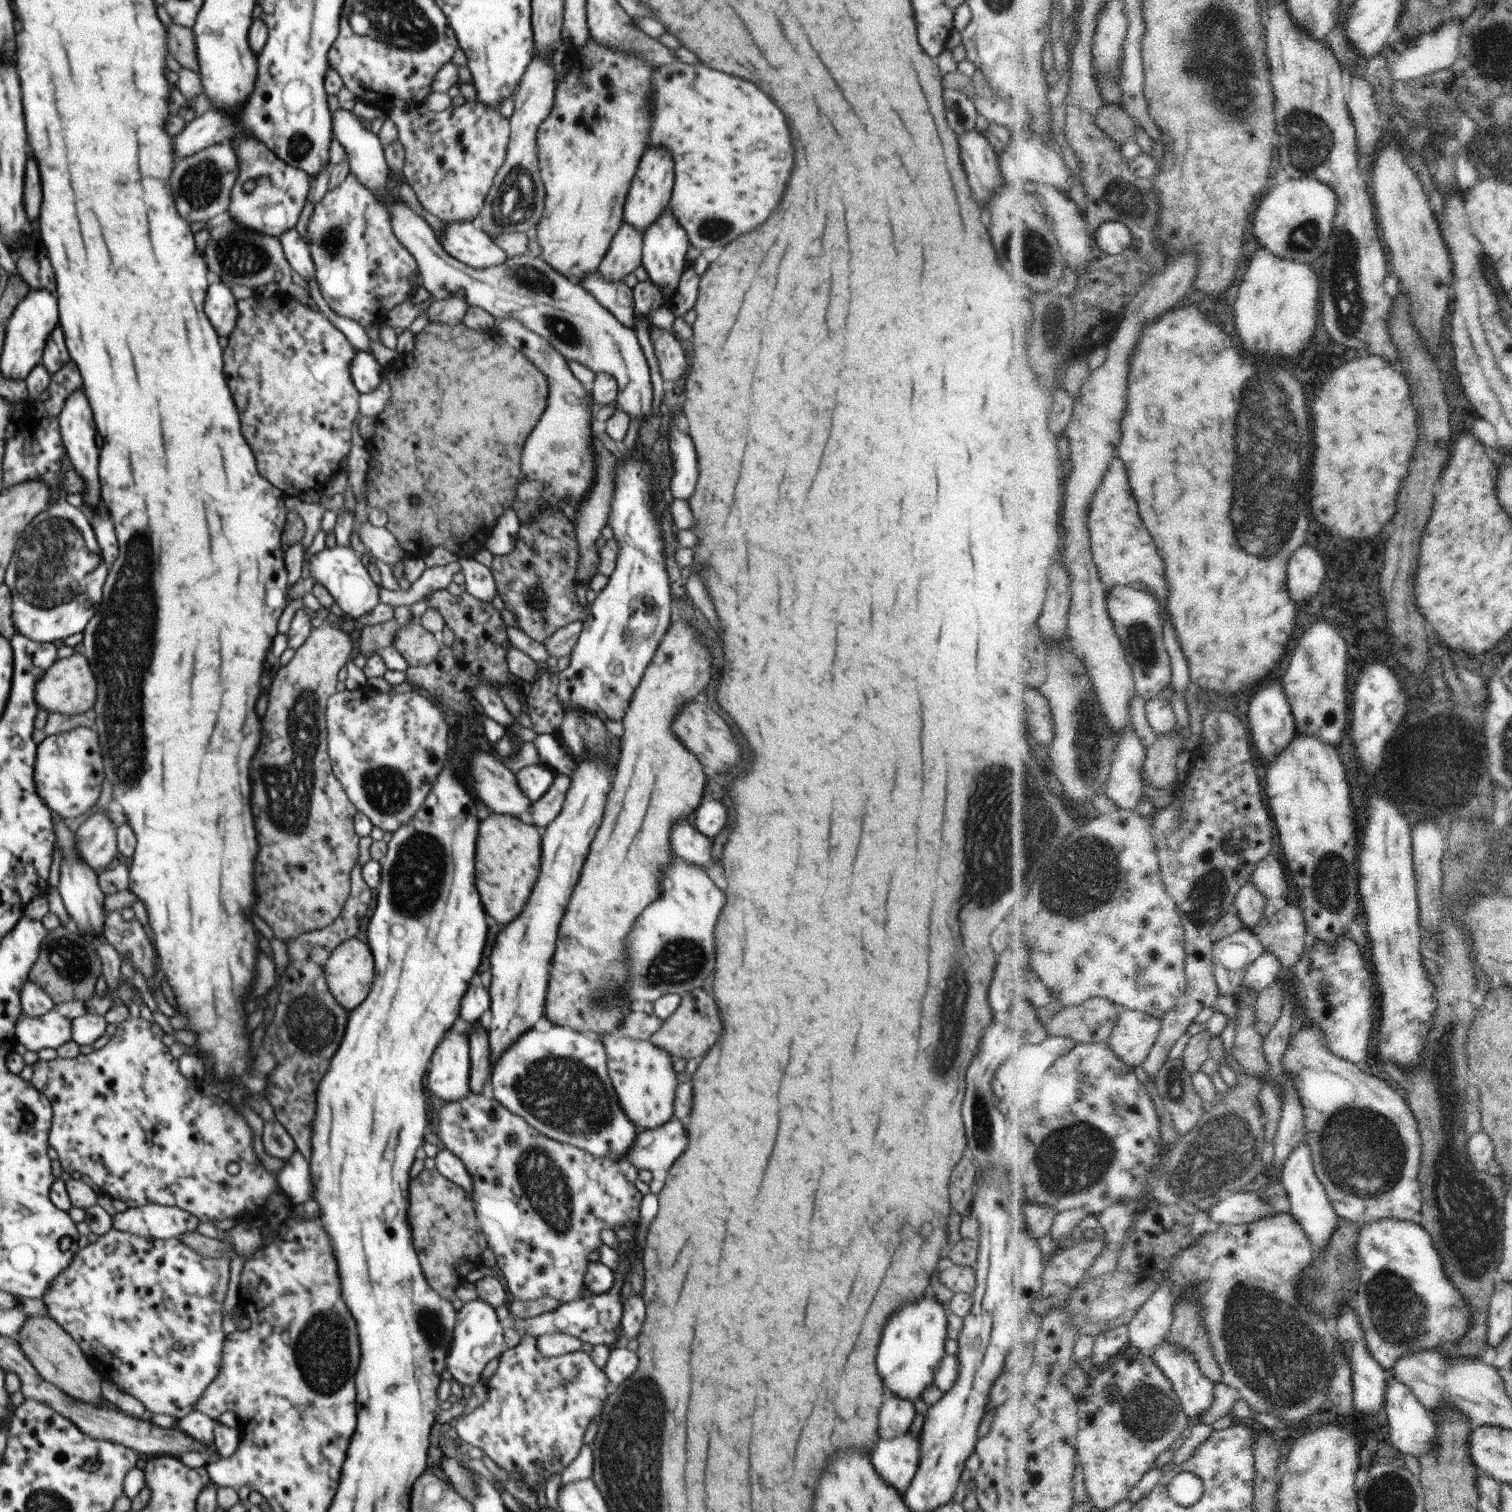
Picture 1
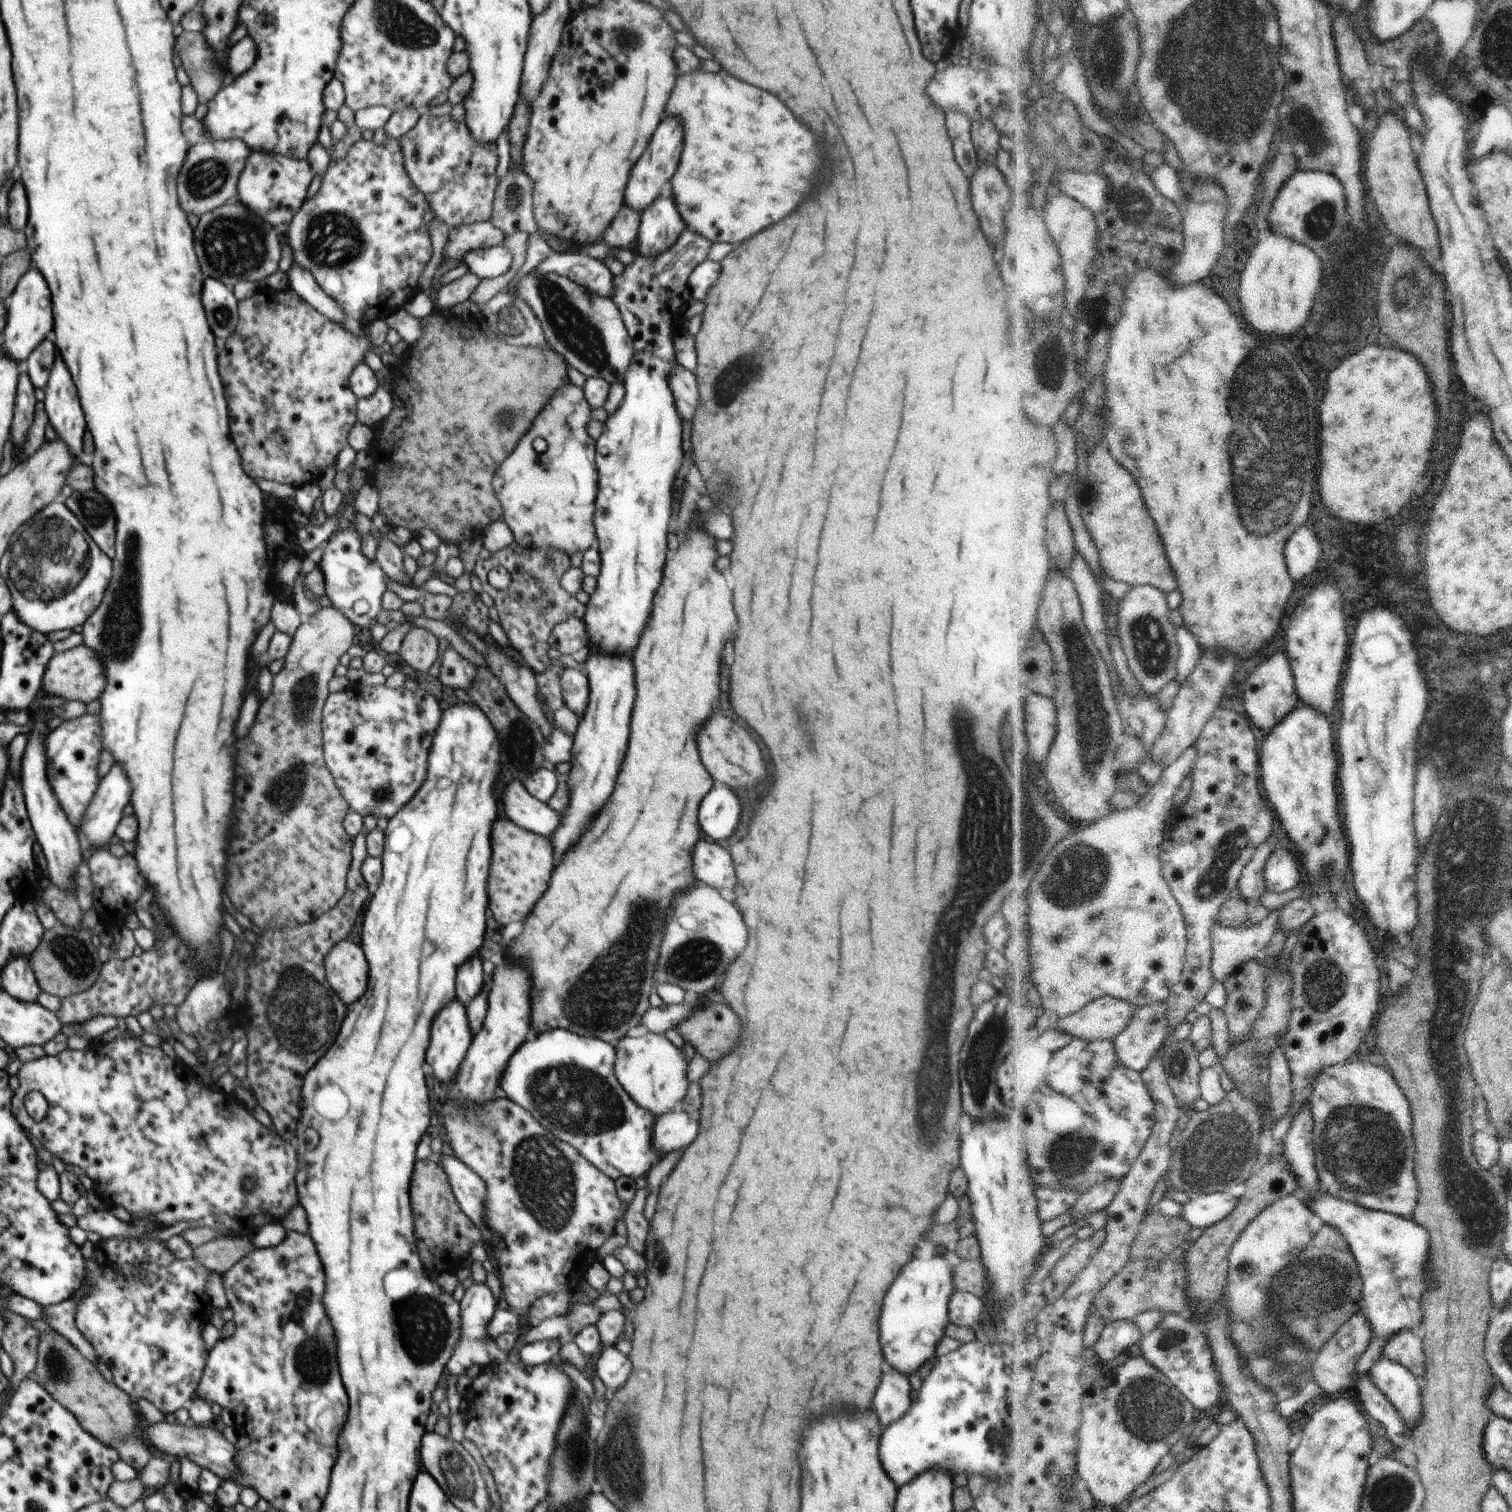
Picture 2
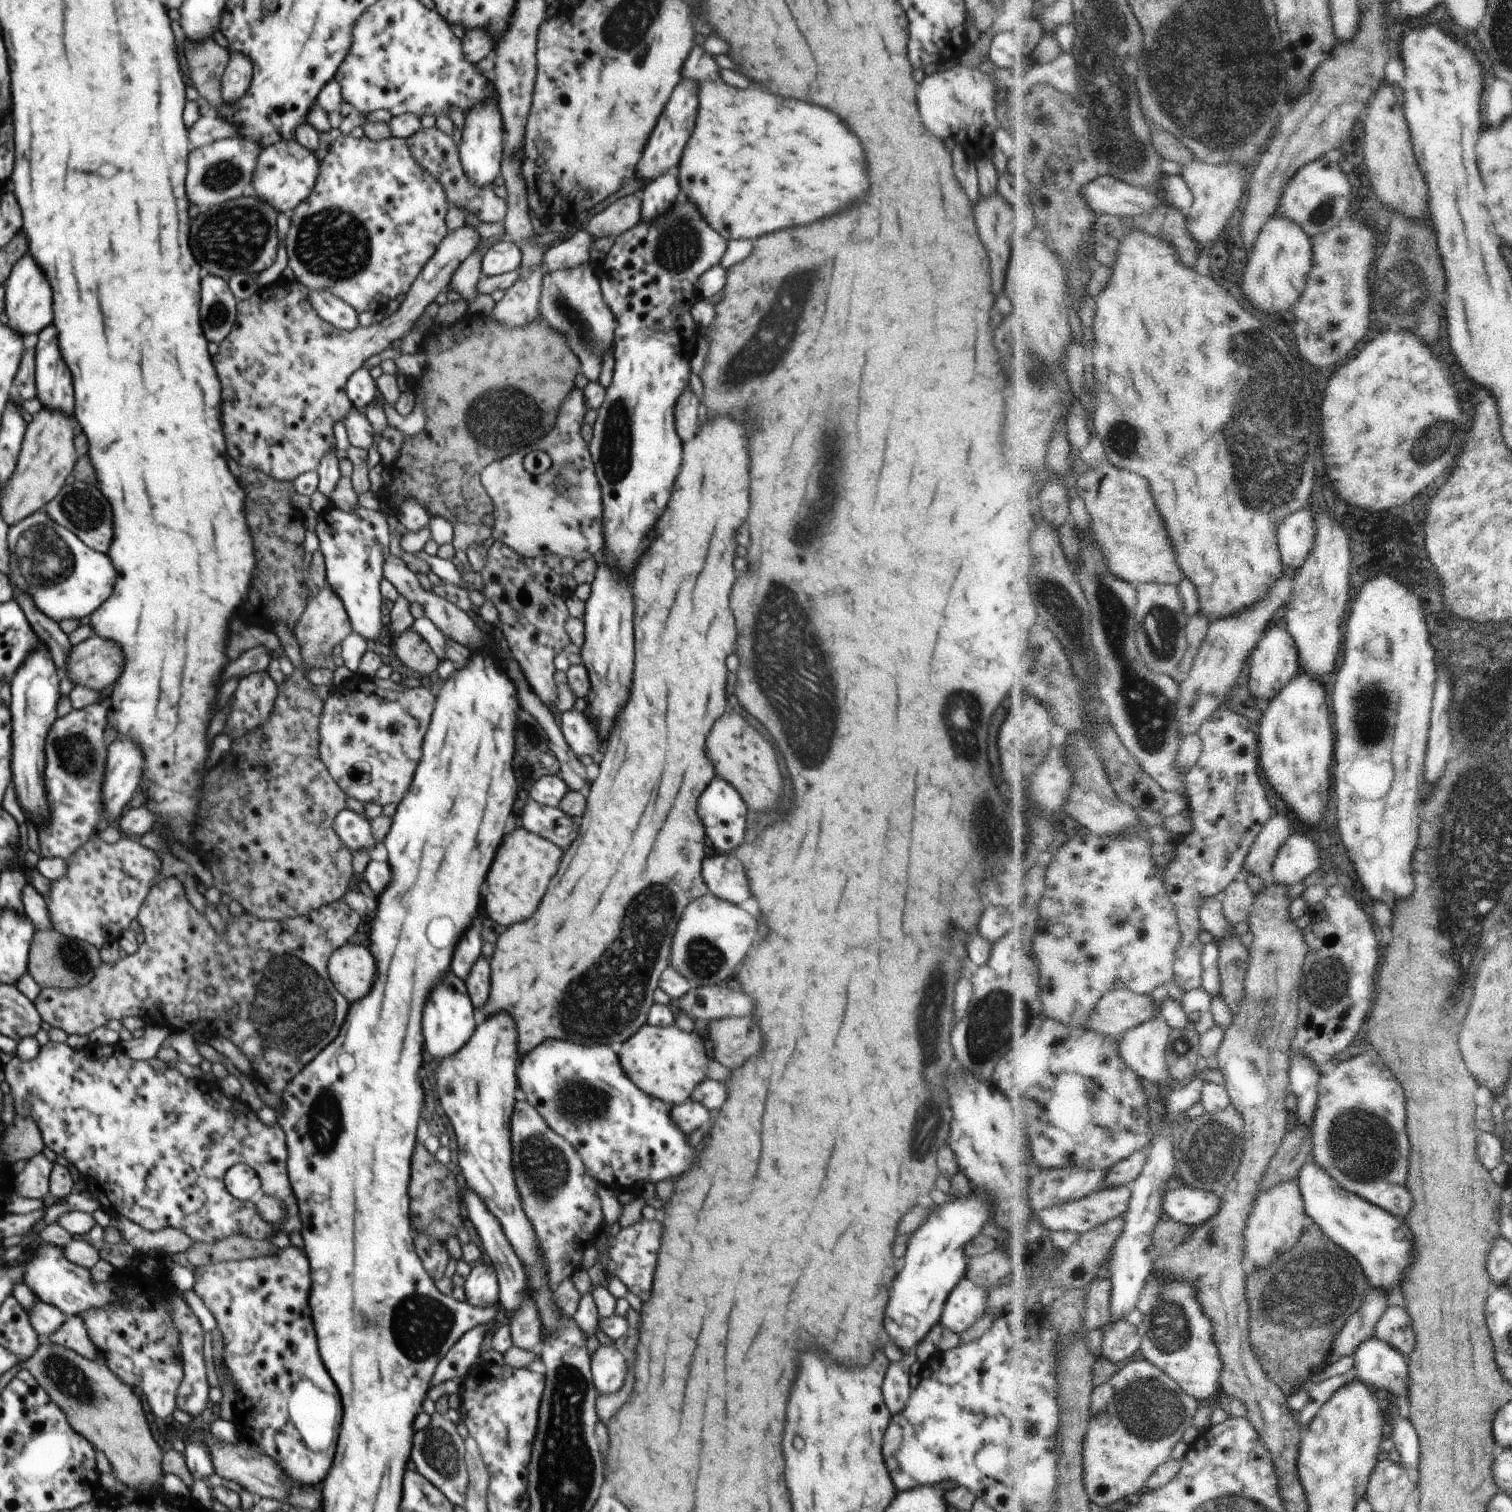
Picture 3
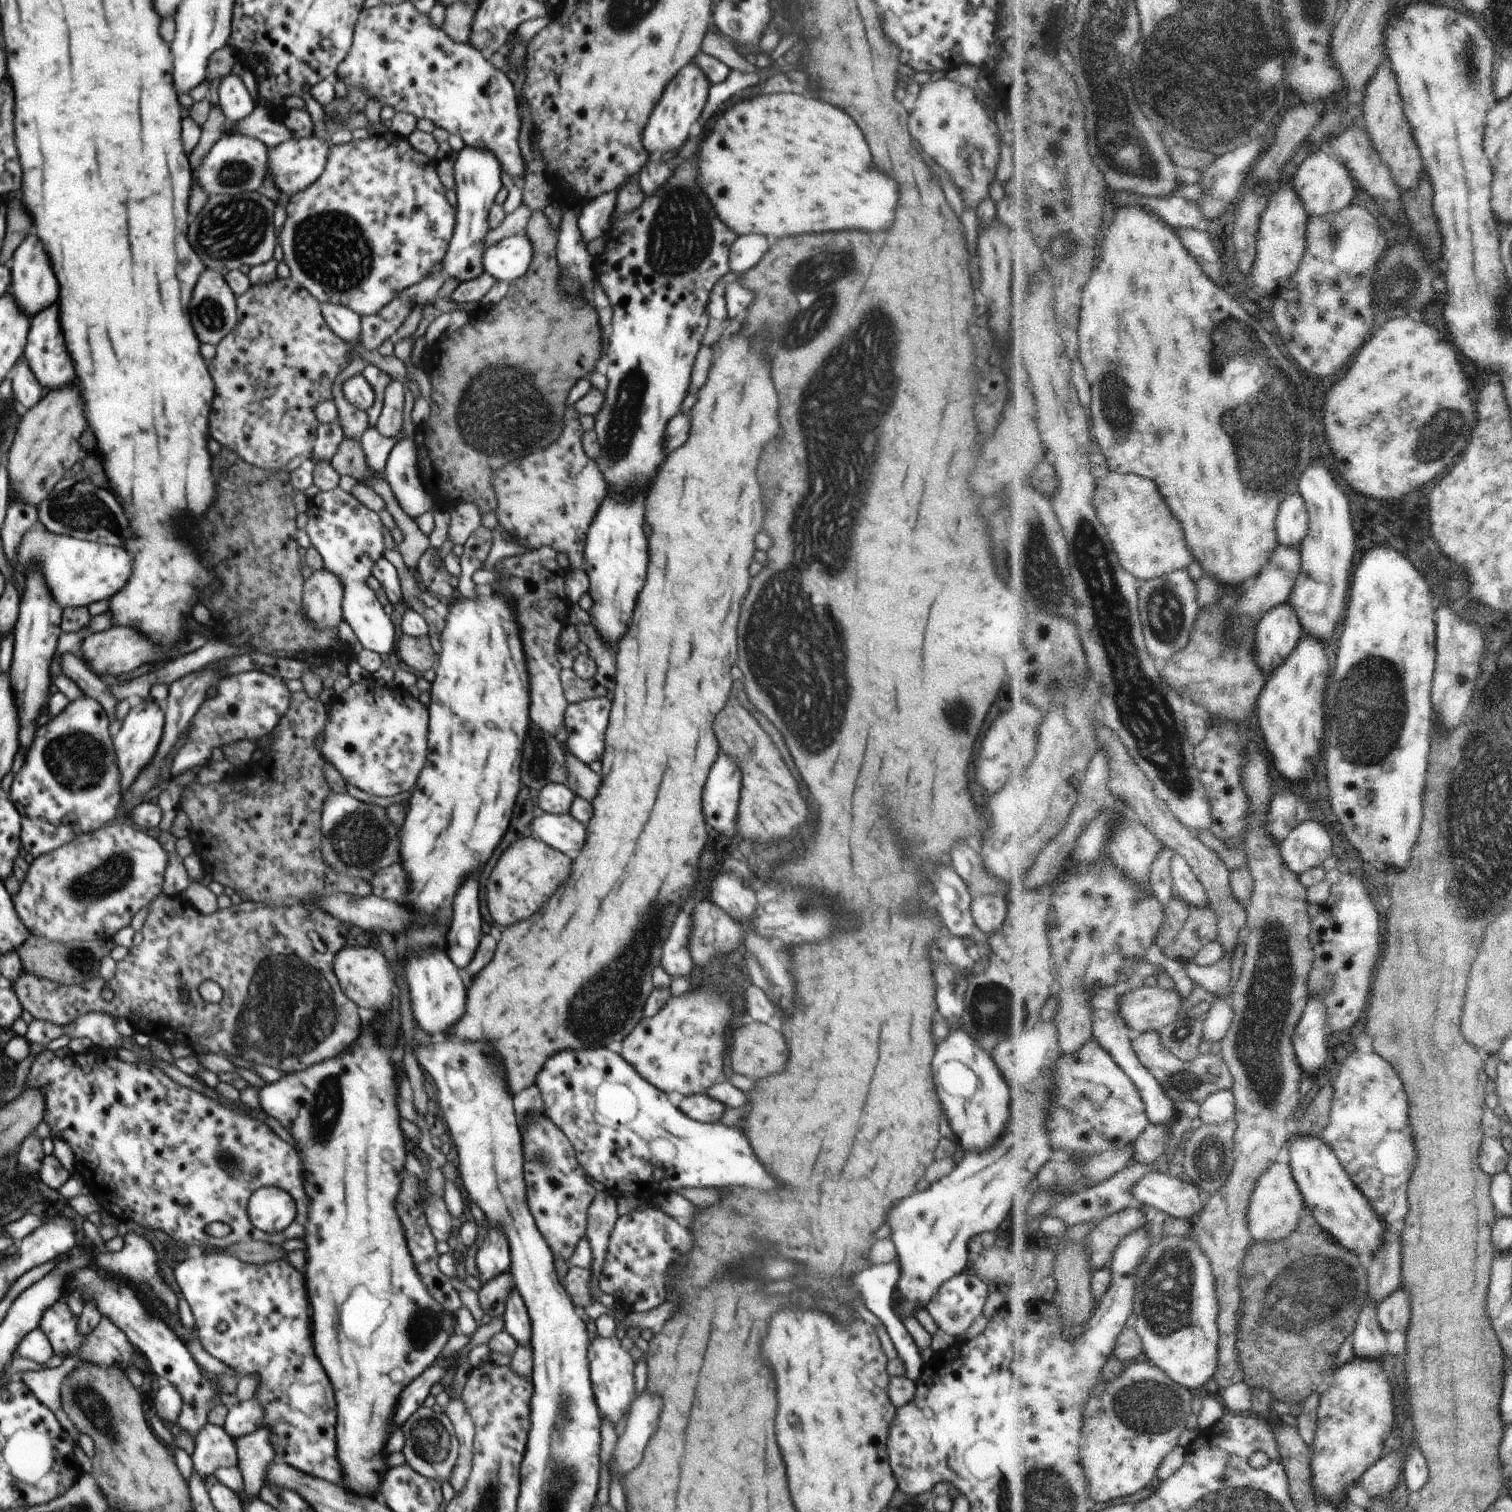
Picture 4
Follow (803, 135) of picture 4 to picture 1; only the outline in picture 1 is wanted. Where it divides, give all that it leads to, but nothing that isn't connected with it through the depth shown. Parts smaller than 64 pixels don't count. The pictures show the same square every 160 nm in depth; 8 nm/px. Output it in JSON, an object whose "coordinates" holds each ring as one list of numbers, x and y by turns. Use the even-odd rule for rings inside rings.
{"coordinates":[[675,60,671,64,659,65,656,67,656,72,652,72,652,104,650,106,652,106,652,128,650,128,652,144,650,146,666,148,674,160,674,170,676,170,676,180,673,183,669,210,676,216,680,226,684,228,692,247,704,250,704,248,716,246,720,242,722,242,722,246,726,246,728,242,738,238,742,232,748,232,748,230,756,228,758,224,762,224,772,214,772,210,780,204,780,198,782,198,784,188,786,188,786,180,792,172,794,148,792,148,790,132,786,128,784,114,776,108,776,104,762,90,758,90,752,82,746,82,742,78,736,78,736,76,730,76,724,72,710,70,702,64,682,64,682,62]]}

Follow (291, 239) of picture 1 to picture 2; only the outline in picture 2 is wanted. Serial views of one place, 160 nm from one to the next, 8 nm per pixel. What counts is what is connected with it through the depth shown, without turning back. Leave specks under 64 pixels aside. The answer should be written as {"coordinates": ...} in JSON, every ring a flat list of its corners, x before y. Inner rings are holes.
{"coordinates":[[293,262,287,275,289,288,293,289,300,298,310,304,319,314,336,324,344,322,346,314,340,308,340,304,324,292,306,268,302,268,302,266,298,266,296,262]]}

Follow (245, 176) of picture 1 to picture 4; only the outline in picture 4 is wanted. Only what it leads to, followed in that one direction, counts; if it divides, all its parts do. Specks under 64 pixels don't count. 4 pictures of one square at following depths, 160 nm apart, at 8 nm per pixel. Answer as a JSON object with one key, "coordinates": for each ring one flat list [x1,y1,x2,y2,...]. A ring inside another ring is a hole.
{"coordinates":[[292,136,287,141,271,147,267,158,267,170,270,172,274,188,289,198,316,182,324,172,329,146,329,141,319,140,315,136,308,139]]}

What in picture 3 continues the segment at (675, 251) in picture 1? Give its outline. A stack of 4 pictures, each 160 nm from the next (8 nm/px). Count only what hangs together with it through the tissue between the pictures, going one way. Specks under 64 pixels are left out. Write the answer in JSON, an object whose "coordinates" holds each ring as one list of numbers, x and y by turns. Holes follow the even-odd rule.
{"coordinates":[[668,172,643,186,638,193,641,199,641,218,650,223,662,215,682,196,676,172]]}

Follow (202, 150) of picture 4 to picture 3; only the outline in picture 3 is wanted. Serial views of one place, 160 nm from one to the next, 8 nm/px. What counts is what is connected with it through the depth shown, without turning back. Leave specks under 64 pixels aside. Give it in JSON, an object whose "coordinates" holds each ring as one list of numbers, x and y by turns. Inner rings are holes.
{"coordinates":[[208,37,203,43,196,44,184,40,184,54,193,86,199,96,209,102,211,113,215,113,223,103,221,80,231,53,218,45,212,37]]}

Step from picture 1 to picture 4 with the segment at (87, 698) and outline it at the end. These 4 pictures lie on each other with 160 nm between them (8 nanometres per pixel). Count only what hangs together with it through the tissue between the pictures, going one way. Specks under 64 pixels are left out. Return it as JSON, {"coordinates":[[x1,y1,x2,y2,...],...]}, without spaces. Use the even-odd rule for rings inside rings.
{"coordinates":[[116,625,104,632,88,634,78,647,78,651,90,670,99,677,105,675,118,677,128,674,143,664,158,662,158,656,160,656,160,650,143,633,130,627]]}

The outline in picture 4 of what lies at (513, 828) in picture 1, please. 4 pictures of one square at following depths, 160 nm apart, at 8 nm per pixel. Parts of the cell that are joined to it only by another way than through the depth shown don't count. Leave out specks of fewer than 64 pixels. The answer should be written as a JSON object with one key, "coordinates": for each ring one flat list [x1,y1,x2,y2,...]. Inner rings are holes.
{"coordinates":[[536,836,516,840,502,854,502,858,488,876,486,896,492,918,500,926,510,926,514,922,526,920,546,904,546,900,554,894,554,890,562,882,566,882,568,874,570,874,570,858,564,856,562,852,548,846]]}

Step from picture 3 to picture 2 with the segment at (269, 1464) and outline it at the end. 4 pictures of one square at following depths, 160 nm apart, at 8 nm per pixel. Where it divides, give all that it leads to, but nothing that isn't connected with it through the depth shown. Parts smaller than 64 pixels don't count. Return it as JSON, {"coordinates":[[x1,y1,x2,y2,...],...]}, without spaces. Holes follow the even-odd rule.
{"coordinates":[[162,1420,157,1424,151,1423,146,1428,146,1434,148,1434,148,1442,162,1454,188,1458,202,1469,211,1471,223,1480,235,1481,237,1476,241,1476,241,1470,238,1470,238,1466,236,1466,236,1452,238,1450,235,1445,228,1442,222,1432,218,1432,210,1426,193,1425,191,1421,186,1424,170,1424]]}

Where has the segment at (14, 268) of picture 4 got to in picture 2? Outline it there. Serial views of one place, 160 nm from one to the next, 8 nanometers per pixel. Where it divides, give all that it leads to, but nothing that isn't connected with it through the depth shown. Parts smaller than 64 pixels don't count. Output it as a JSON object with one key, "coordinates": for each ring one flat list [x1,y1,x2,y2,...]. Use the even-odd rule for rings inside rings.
{"coordinates":[[31,268,18,280,14,292,4,300,6,308,7,322,4,328,4,354,16,360,21,366,28,354,46,339,46,334,53,331,54,320,52,320,52,300,50,300,50,290,42,274,34,268]]}

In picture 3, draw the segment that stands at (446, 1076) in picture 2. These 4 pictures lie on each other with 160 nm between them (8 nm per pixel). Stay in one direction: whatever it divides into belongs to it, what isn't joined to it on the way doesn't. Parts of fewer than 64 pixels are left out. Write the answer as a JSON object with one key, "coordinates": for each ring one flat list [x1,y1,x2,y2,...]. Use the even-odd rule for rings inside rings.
{"coordinates":[[446,974,444,982,430,994,426,1006,424,1006,424,1016,422,1016,422,1032,424,1032,424,1042,426,1050,430,1056,436,1060,452,1056,456,1050,460,1050,472,1036,474,1032,474,1008,470,1004,466,986,462,980,458,980,454,974]]}

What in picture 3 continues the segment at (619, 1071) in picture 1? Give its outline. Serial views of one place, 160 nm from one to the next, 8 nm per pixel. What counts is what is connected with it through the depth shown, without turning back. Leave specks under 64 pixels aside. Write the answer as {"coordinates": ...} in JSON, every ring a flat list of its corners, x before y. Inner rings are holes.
{"coordinates":[[644,1024,636,1034,622,1043,617,1055,626,1076,640,1090,670,1107,682,1104,684,1094,690,1096,692,1090,707,1078,709,1058,705,1053,702,1036,684,1032,675,1024,666,1028],[702,1049,704,1053,700,1052]]}

